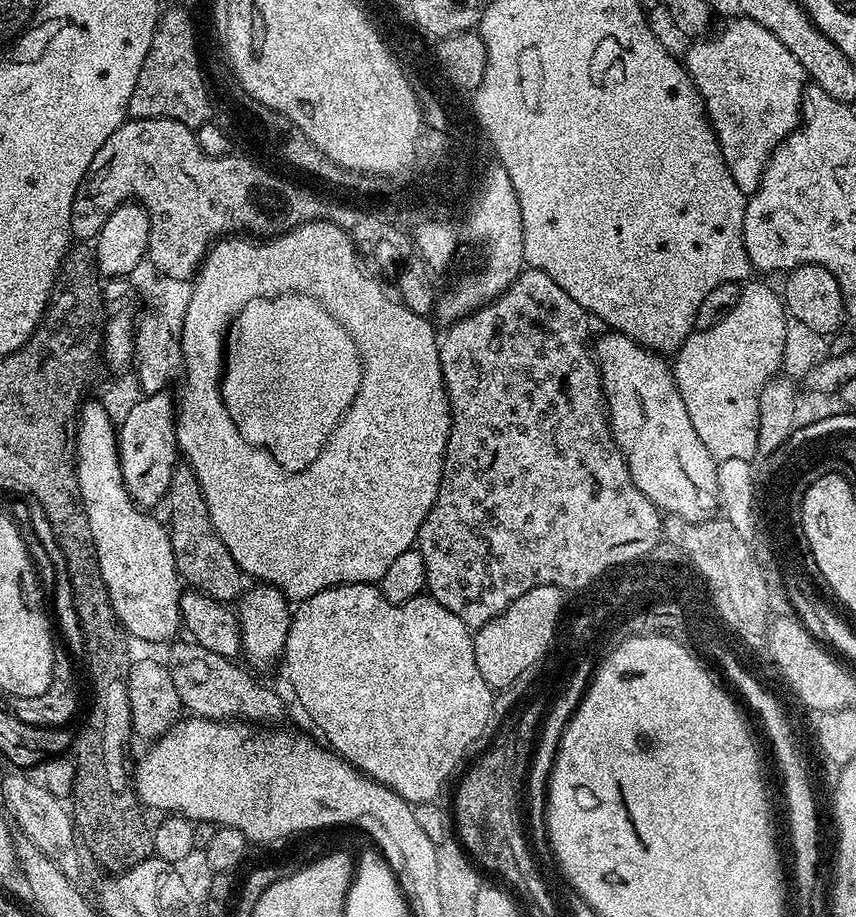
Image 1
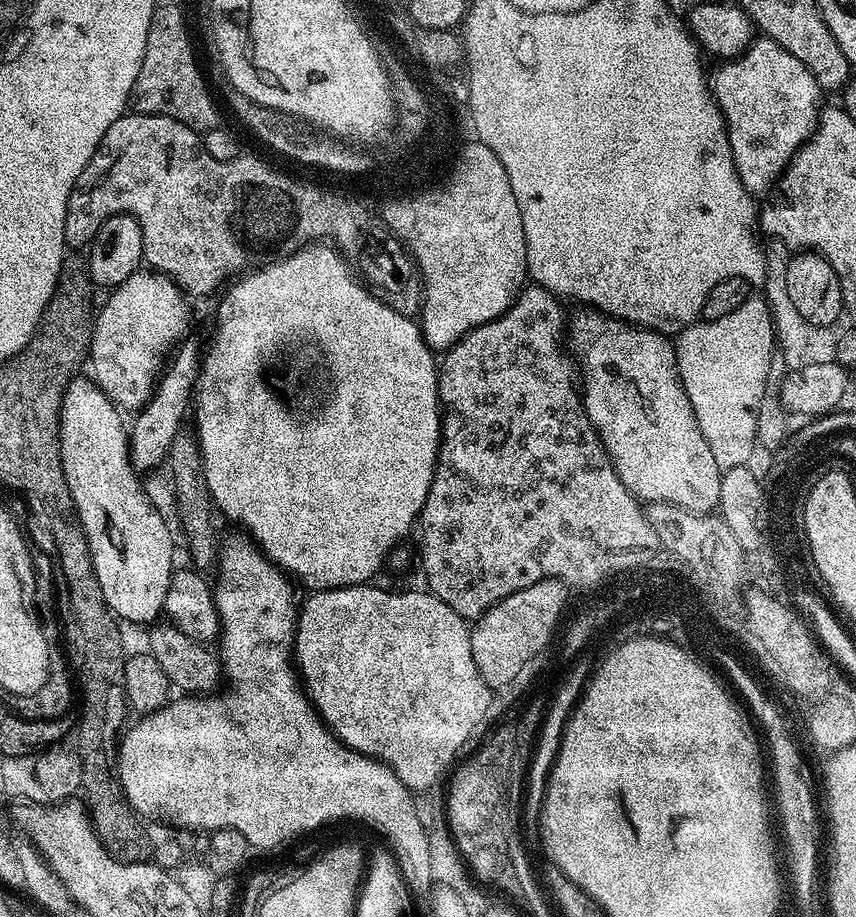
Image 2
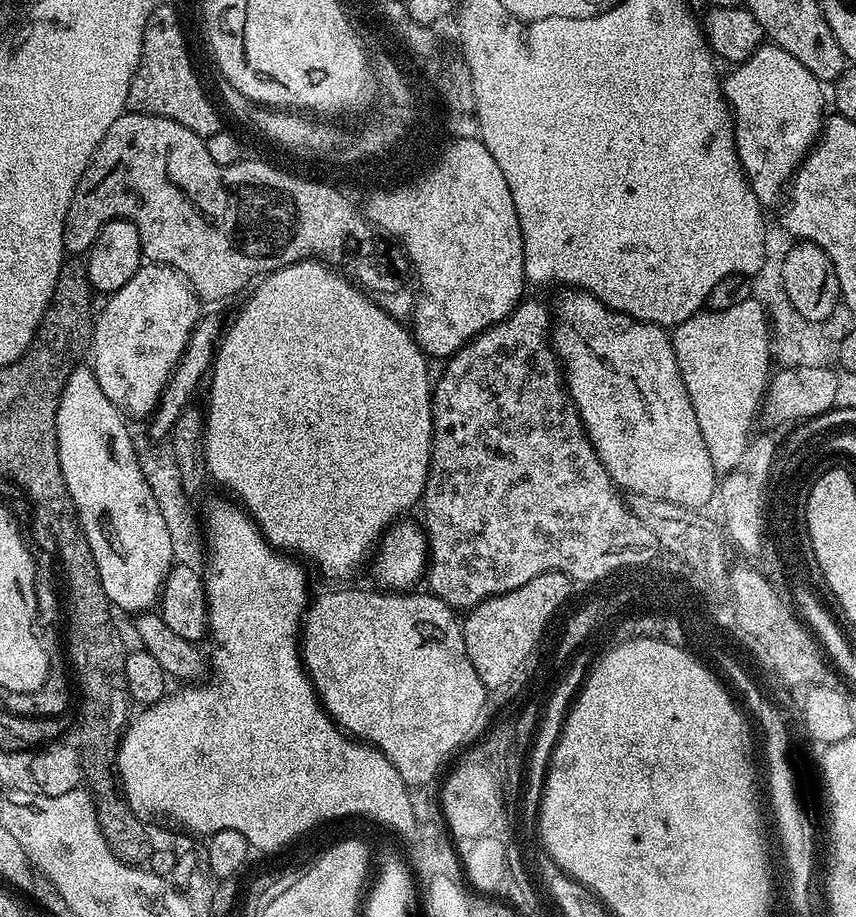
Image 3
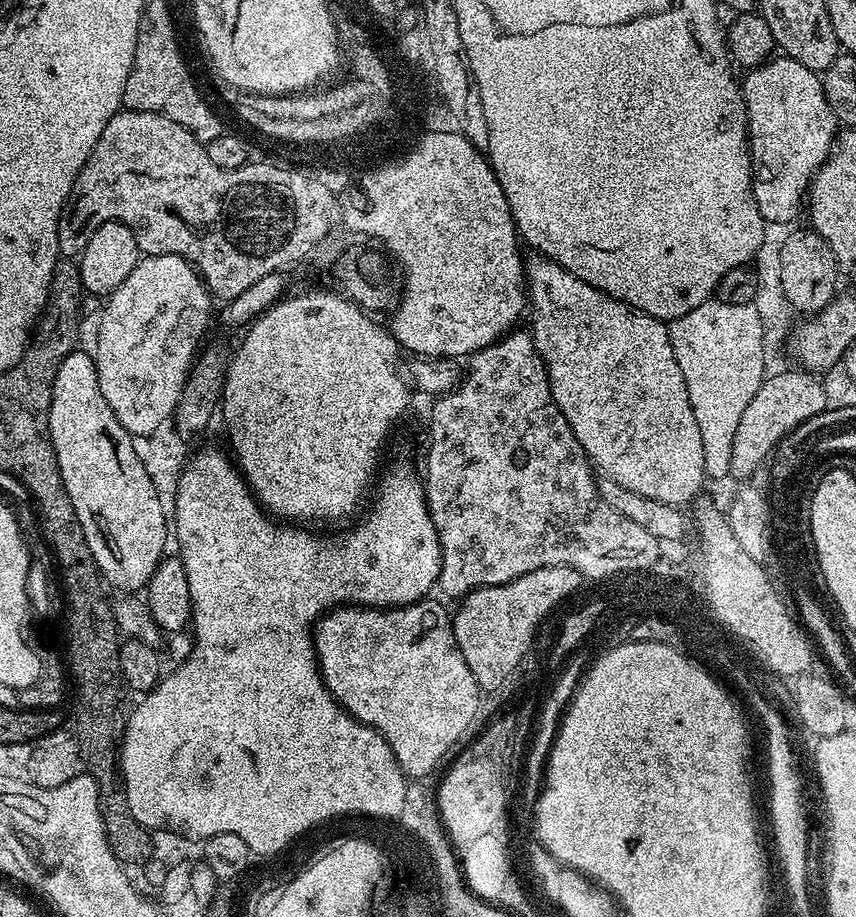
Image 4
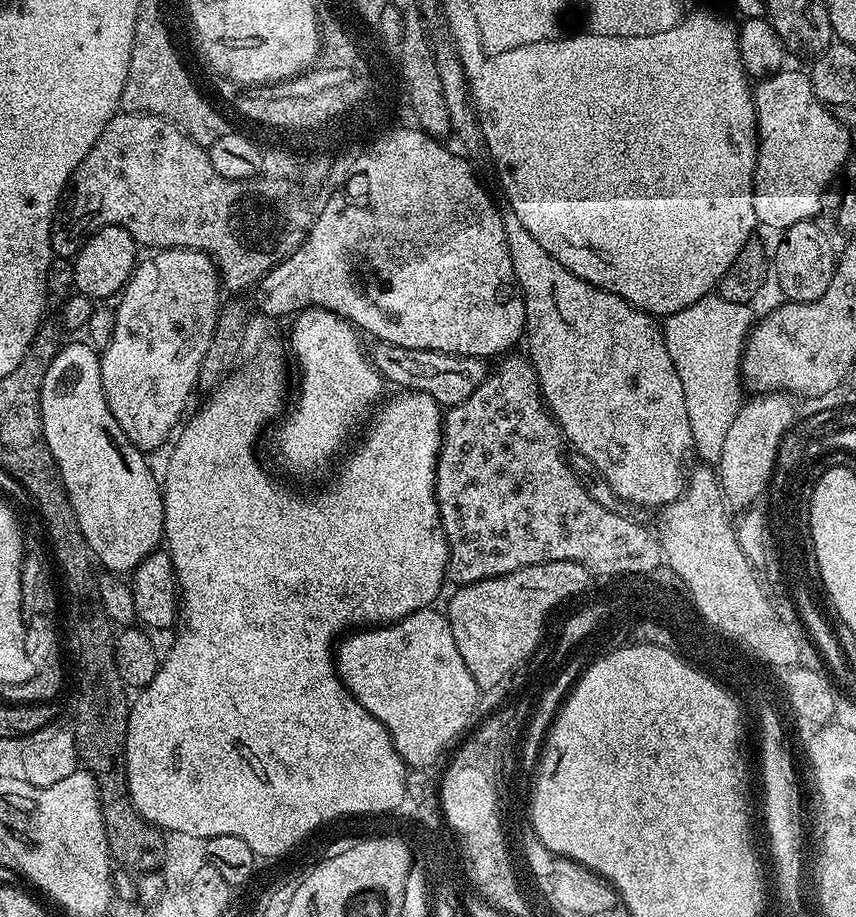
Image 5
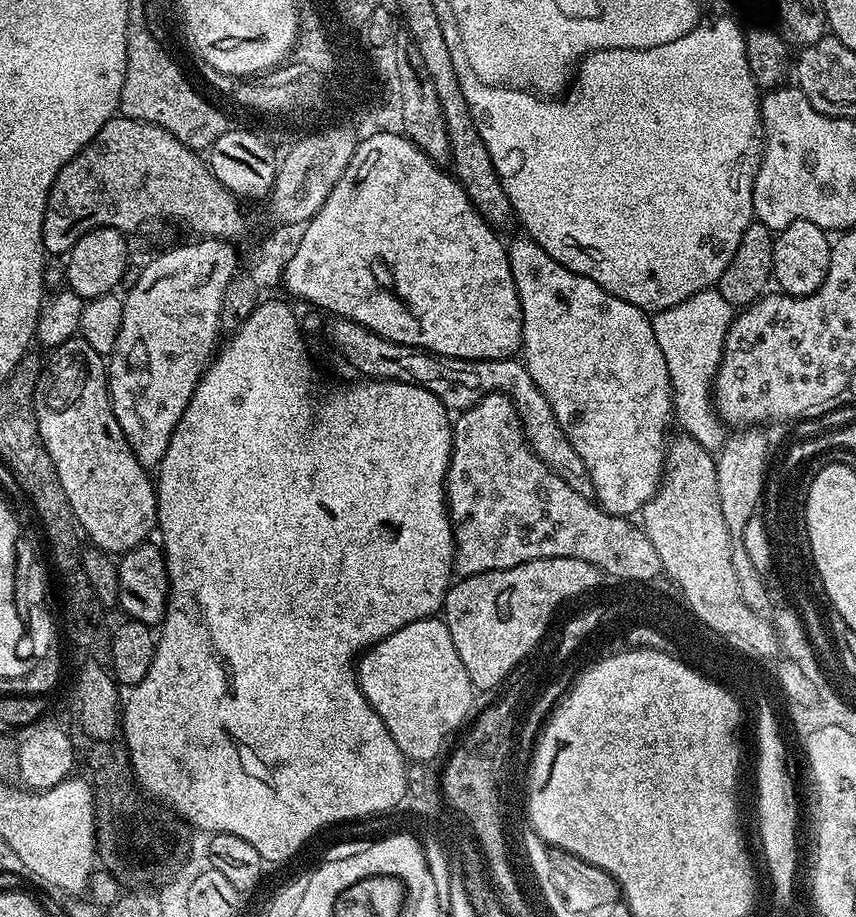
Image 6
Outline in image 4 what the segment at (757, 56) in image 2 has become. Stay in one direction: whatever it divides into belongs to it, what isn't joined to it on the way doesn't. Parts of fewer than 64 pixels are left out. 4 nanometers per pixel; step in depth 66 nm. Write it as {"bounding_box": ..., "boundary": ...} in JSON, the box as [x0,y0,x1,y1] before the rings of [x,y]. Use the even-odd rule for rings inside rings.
{"bounding_box":[742,55,838,225],"boundary":[[[777,55],[743,77],[742,91],[745,110],[748,112],[748,150],[752,154],[752,189],[754,202],[769,225],[784,224],[792,220],[805,207],[809,184],[816,171],[827,162],[838,135],[838,121],[826,102],[824,81],[802,62],[794,62],[789,56]]]}

